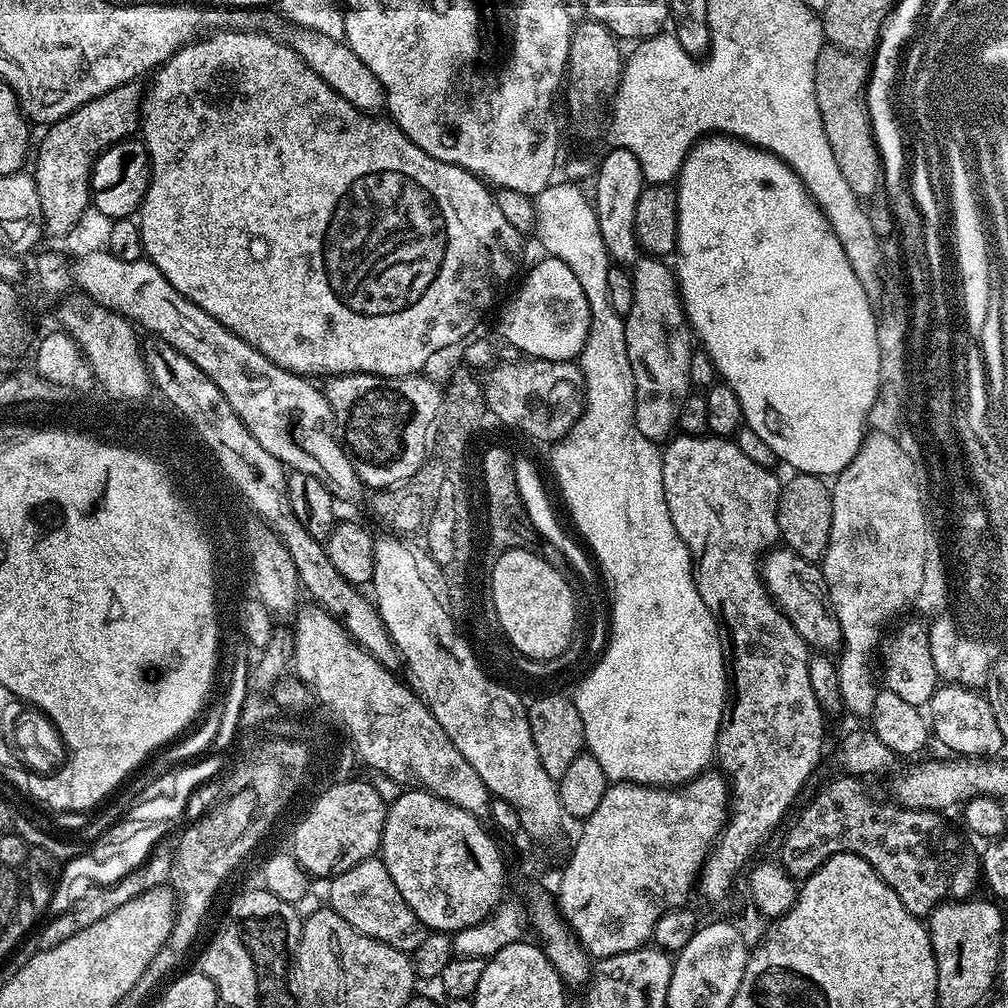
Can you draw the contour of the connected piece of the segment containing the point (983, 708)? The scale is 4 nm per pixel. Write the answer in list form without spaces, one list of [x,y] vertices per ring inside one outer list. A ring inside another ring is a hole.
[[[944,684],[937,687],[936,693],[932,695],[931,708],[931,731],[935,739],[937,736],[952,751],[949,753],[960,758],[996,758],[1006,748],[1006,741],[1002,738],[1002,730],[998,730],[998,722],[987,695],[977,689],[961,688],[959,684]]]

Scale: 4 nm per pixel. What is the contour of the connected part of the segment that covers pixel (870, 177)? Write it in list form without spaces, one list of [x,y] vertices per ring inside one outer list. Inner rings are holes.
[[[826,46],[818,54],[816,63],[816,101],[822,114],[822,126],[838,161],[842,178],[861,198],[871,198],[881,191],[882,167],[875,131],[868,112],[868,81],[870,64],[863,55],[845,48]],[[866,60],[866,61],[864,61]]]

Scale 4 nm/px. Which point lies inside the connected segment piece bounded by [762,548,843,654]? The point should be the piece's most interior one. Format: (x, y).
(798, 585)

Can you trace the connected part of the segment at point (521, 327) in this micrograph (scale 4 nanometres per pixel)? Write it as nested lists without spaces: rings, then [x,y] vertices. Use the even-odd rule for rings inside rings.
[[[543,258],[528,272],[512,304],[500,316],[502,340],[512,343],[528,358],[575,361],[590,330],[590,306],[574,270],[566,262]]]

